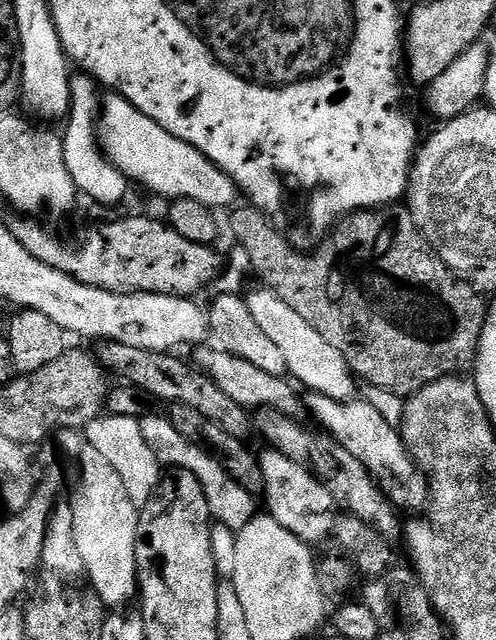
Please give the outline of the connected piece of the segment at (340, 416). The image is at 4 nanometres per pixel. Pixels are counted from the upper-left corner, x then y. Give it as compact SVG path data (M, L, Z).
M310 393L305 396L304 407L318 418L317 424L327 434L340 441L340 445L344 445L344 449L348 449L348 453L352 453L352 457L356 457L364 469L368 469L378 488L395 509L402 513L421 512L427 506L430 488L426 486L426 478L402 440L399 428L384 421L384 417L370 403L343 401Z

